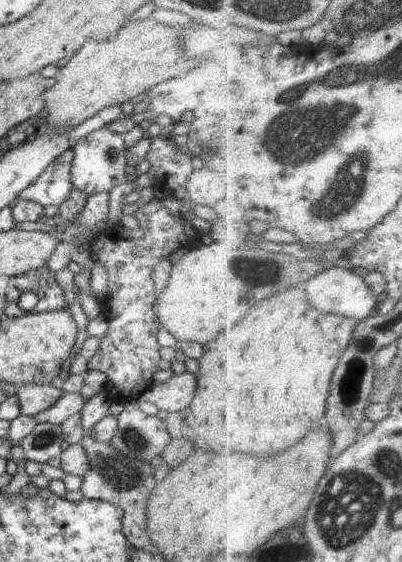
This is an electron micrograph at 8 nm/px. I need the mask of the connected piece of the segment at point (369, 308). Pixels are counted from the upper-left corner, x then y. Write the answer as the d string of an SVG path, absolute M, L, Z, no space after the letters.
M339 263L333 268L322 270L319 275L311 277L303 286L309 292L309 302L327 313L364 320L375 315L380 307L379 295L367 283L366 277L357 275L352 266L347 263Z

